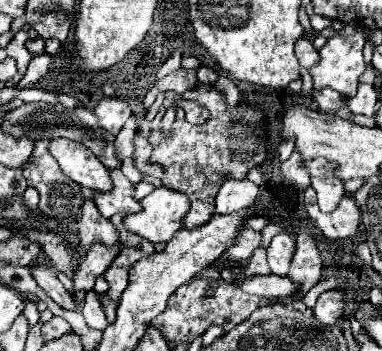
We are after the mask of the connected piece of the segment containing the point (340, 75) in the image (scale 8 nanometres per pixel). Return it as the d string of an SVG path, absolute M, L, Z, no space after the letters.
M355 28L351 36L327 38L325 46L319 50L319 64L311 68L315 88L333 88L339 94L353 96L357 92L357 80L365 72L363 62L365 30Z

